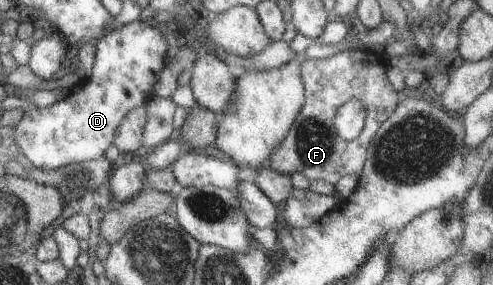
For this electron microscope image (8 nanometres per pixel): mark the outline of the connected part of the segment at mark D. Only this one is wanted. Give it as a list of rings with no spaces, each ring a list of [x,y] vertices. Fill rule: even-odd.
[[[146,20],[134,21],[116,31],[111,32],[108,37],[98,42],[98,57],[94,73],[88,81],[77,80],[74,93],[46,108],[25,108],[23,118],[17,126],[16,143],[19,150],[33,163],[33,166],[46,169],[56,170],[60,167],[70,164],[93,161],[100,157],[105,157],[106,151],[115,145],[118,127],[126,115],[132,111],[148,105],[150,99],[155,97],[154,87],[160,81],[164,69],[167,69],[168,51],[170,43],[168,37],[163,31],[153,27]]]

